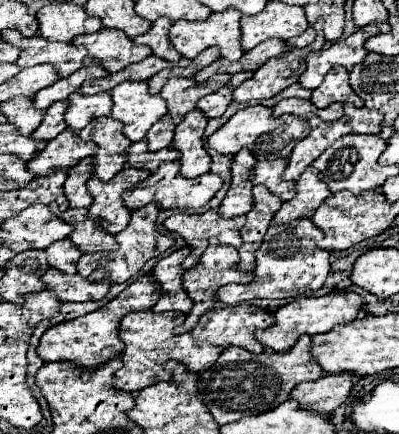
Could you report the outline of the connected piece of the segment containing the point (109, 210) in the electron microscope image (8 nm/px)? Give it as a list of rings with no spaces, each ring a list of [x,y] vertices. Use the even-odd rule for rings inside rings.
[[[125,168],[109,182],[103,182],[97,176],[93,176],[87,182],[87,190],[93,196],[89,216],[93,220],[99,220],[107,232],[119,234],[131,220],[131,212],[123,204],[121,192],[127,188],[133,188],[135,184],[139,184],[149,176],[151,174],[147,170],[139,170],[139,168]]]

